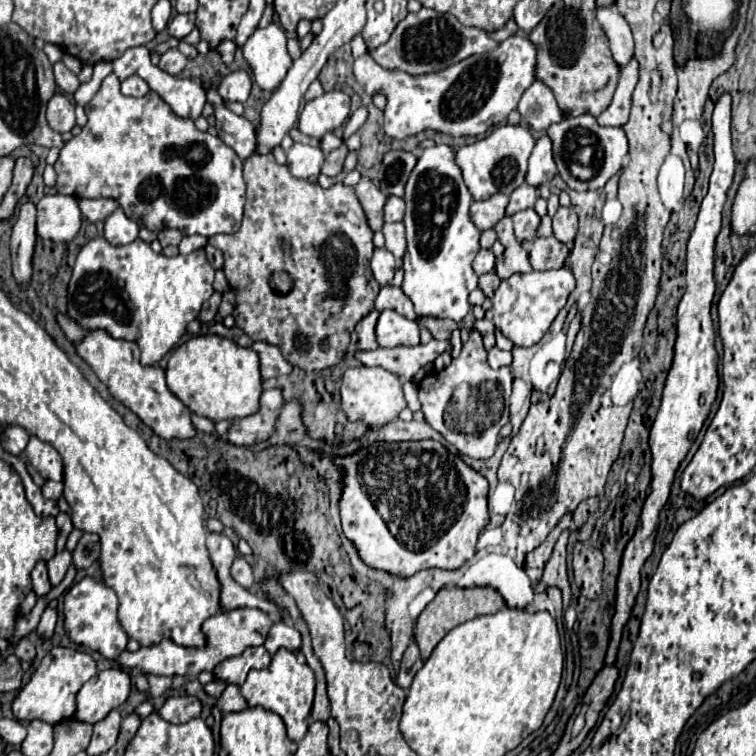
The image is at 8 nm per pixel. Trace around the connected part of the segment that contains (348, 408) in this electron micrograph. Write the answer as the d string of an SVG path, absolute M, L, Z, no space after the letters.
M348 367L344 371L342 381L342 409L346 411L348 419L362 419L370 427L382 427L398 417L398 413L406 407L402 381L398 375L382 369L382 367Z

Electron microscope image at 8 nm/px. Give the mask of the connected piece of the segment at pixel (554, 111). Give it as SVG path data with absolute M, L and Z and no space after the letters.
M534 81L524 91L518 103L518 111L522 115L522 121L536 131L546 131L552 123L562 121L562 113L556 97L552 95L552 89L540 81Z

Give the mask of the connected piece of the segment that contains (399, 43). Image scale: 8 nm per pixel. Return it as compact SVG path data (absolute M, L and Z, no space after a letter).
M422 7L418 13L408 13L406 19L402 19L396 25L388 43L372 49L370 55L384 69L398 69L410 75L426 75L426 73L442 71L470 55L492 51L494 47L496 47L496 41L492 41L482 29L466 27L450 13L442 15L434 9Z

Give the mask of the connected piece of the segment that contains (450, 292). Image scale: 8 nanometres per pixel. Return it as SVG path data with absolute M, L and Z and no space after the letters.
M434 145L430 149L424 149L418 157L416 167L410 173L410 179L406 183L406 241L408 249L404 253L404 283L402 291L410 297L414 303L416 315L432 315L432 317L446 317L454 321L462 321L466 313L470 311L468 293L478 287L478 275L472 269L472 261L476 253L480 251L480 229L470 221L468 209L472 199L472 193L468 191L460 167L454 159L454 149L450 145Z

